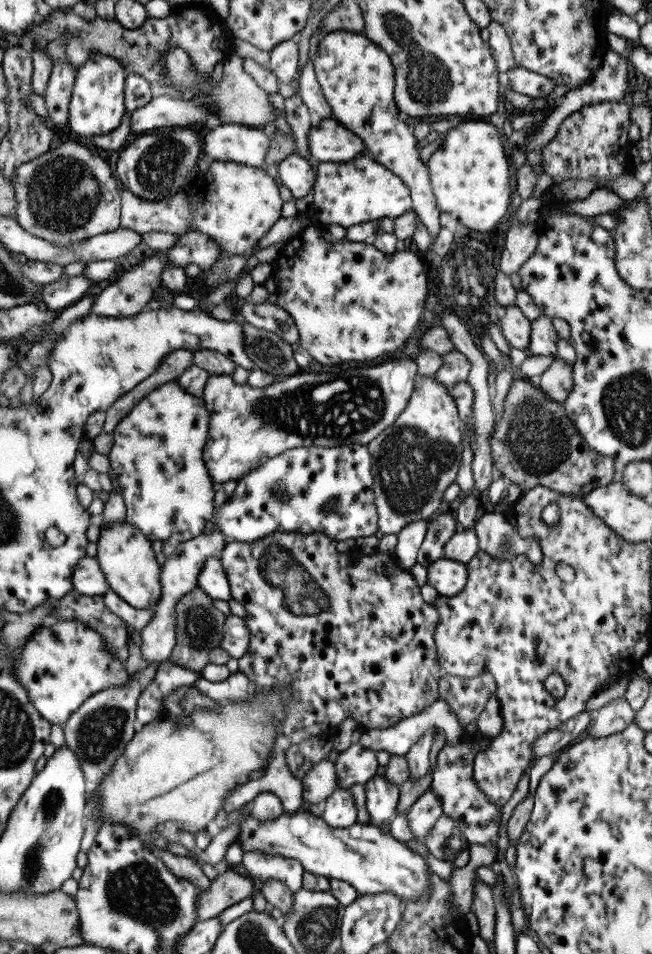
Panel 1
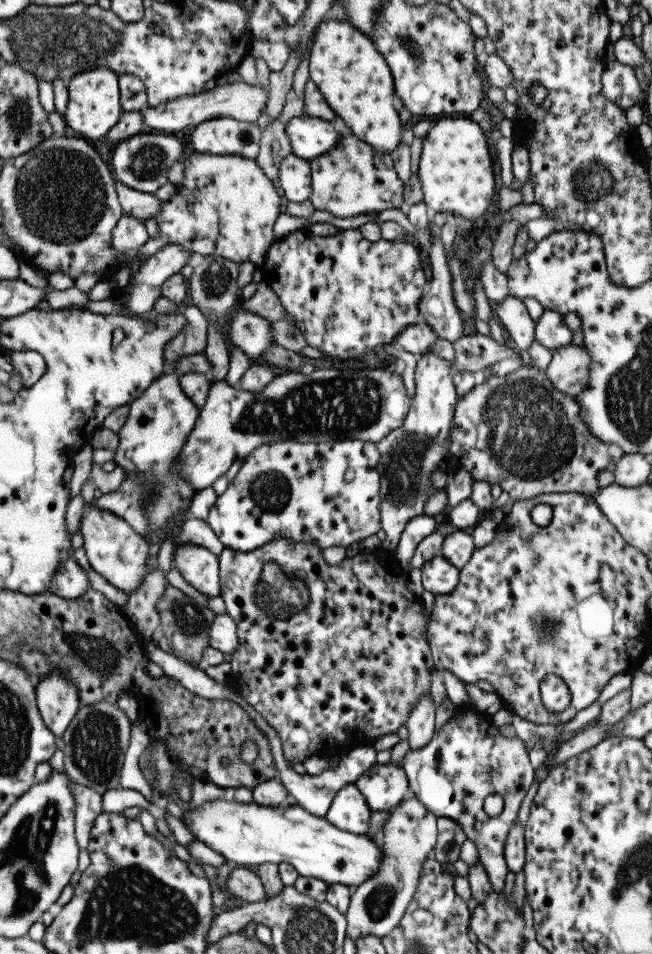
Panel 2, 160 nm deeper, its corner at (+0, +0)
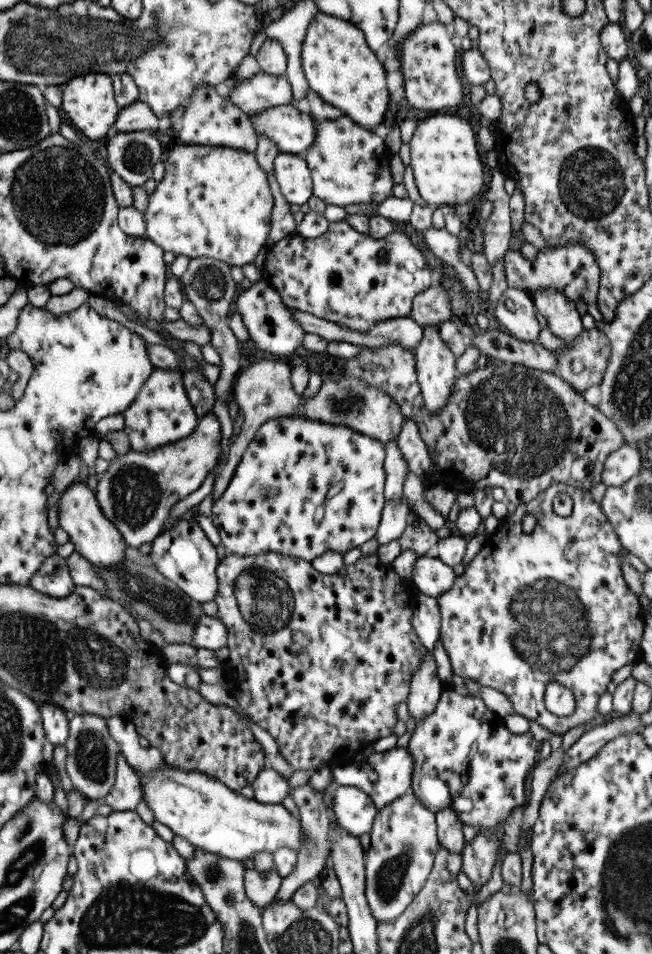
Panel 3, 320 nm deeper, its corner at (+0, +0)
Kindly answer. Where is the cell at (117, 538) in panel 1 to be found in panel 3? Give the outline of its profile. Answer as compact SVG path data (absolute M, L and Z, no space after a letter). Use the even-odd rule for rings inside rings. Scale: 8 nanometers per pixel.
M74 481L69 484L56 501L57 526L65 531L74 550L95 567L107 568L117 566L125 560L124 543L121 533L107 520L94 496L86 484Z

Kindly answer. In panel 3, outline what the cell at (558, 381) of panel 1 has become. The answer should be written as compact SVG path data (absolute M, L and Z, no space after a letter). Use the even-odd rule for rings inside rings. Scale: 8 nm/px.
M597 327L582 329L572 341L556 351L557 366L553 373L561 377L561 380L564 380L573 390L582 394L589 386L600 384L610 352L611 347L607 337Z

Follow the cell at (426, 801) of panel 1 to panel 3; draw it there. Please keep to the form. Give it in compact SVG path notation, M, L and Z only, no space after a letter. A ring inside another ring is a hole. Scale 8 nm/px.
M405 794L376 811L371 830L367 833L369 842L364 848L364 890L365 902L375 924L393 922L411 903L430 873L435 851L439 848L436 837L434 812L426 809L413 794Z

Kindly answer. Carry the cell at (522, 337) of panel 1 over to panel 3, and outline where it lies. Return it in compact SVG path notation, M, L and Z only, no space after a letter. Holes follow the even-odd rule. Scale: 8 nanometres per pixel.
M507 287L494 303L494 317L505 332L523 342L535 342L540 328L529 293Z

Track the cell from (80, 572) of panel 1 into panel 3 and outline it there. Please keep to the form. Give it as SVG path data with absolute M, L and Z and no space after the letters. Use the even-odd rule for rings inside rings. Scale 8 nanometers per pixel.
M57 555L45 558L43 564L31 574L28 586L53 598L67 596L75 586L69 577L65 559Z

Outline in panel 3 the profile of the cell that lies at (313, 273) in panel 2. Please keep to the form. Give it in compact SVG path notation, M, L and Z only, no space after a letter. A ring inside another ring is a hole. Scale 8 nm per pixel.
M335 222L329 223L327 230L317 238L303 238L295 233L289 234L287 237L283 237L281 240L274 242L266 251L267 253L262 266L262 276L270 286L279 293L280 299L287 308L312 314L313 316L328 320L329 322L350 328L358 333L364 333L377 321L382 321L389 317L407 317L414 296L421 291L426 291L430 287L431 270L429 269L429 265L425 262L423 254L411 244L406 235L395 231L380 239L374 239L367 234L361 234L353 230L345 222Z

